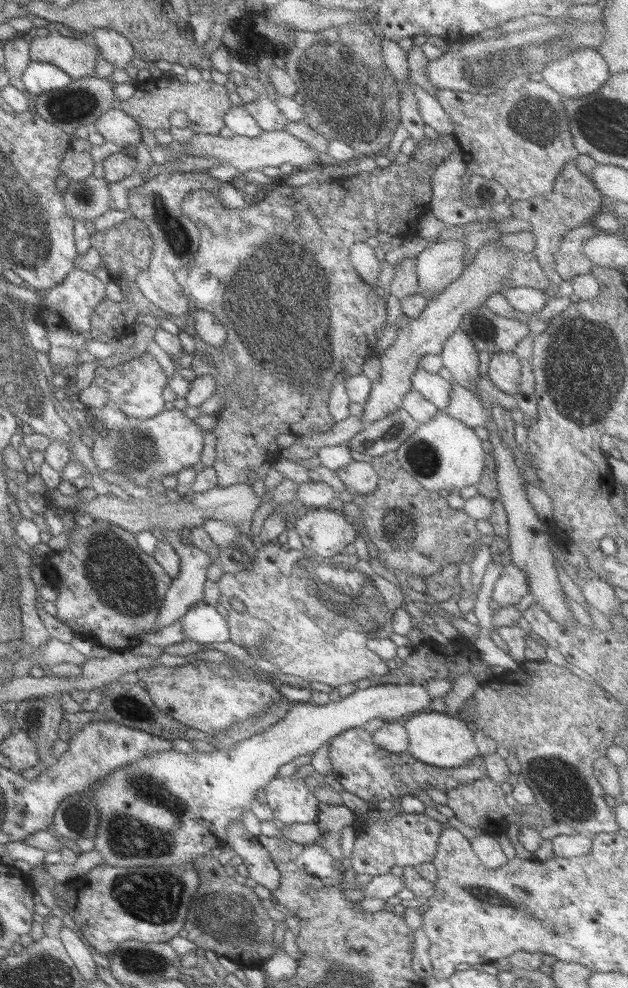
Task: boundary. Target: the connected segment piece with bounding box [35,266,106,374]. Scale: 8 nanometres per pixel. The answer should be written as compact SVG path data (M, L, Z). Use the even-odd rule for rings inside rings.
M74 266L59 284L40 294L43 298L35 307L35 319L47 333L47 360L55 373L66 370L67 374L72 374L81 364L79 351L85 352L85 343L92 340L89 336L89 317L95 306L106 297L105 285L91 273Z

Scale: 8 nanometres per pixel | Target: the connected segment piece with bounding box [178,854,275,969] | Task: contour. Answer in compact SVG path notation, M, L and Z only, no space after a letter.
M214 854L197 857L192 866L197 873L198 885L178 936L203 950L228 958L240 968L262 968L262 964L274 953L272 933L275 923L266 914L260 899L251 887L225 875Z

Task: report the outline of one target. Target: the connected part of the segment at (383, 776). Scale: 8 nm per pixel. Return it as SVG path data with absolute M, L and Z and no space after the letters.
M361 727L350 728L330 739L328 758L333 774L331 778L338 782L345 792L369 802L393 801L402 797L415 797L417 792L435 789L449 793L457 787L486 778L481 756L473 757L469 762L453 769L441 769L415 760L409 753L393 754L373 744L372 736Z

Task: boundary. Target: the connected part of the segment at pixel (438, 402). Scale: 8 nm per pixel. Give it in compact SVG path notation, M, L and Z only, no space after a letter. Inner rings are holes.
M419 368L415 369L409 380L411 380L411 390L434 404L439 412L444 410L449 400L452 382L443 380L437 373L429 374Z

